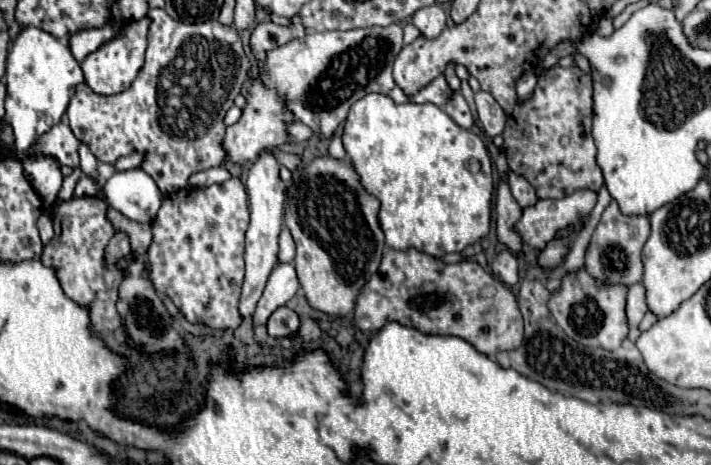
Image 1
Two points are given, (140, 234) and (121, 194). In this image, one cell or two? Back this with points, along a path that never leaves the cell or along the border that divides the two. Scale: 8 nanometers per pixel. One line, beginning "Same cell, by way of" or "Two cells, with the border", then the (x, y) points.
Two cells, with the border (108, 206), (113, 207), (113, 209), (122, 213), (122, 216), (131, 221), (138, 222), (138, 224), (150, 224)

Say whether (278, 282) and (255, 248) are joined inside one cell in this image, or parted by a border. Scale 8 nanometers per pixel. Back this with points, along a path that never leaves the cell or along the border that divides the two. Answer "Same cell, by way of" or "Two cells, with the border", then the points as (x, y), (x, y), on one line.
Two cells, with the border (251, 319), (255, 307), (261, 295), (263, 295), (269, 275), (278, 262)

